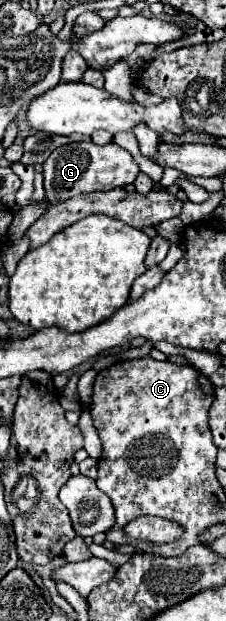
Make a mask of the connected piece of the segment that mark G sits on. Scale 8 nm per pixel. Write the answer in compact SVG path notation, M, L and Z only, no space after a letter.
M93 142L67 144L61 148L55 148L55 152L43 164L45 198L49 204L59 204L81 194L125 188L127 184L135 182L137 174L139 174L139 166L133 160L133 156L125 148L117 146L115 142L105 146L97 146Z

